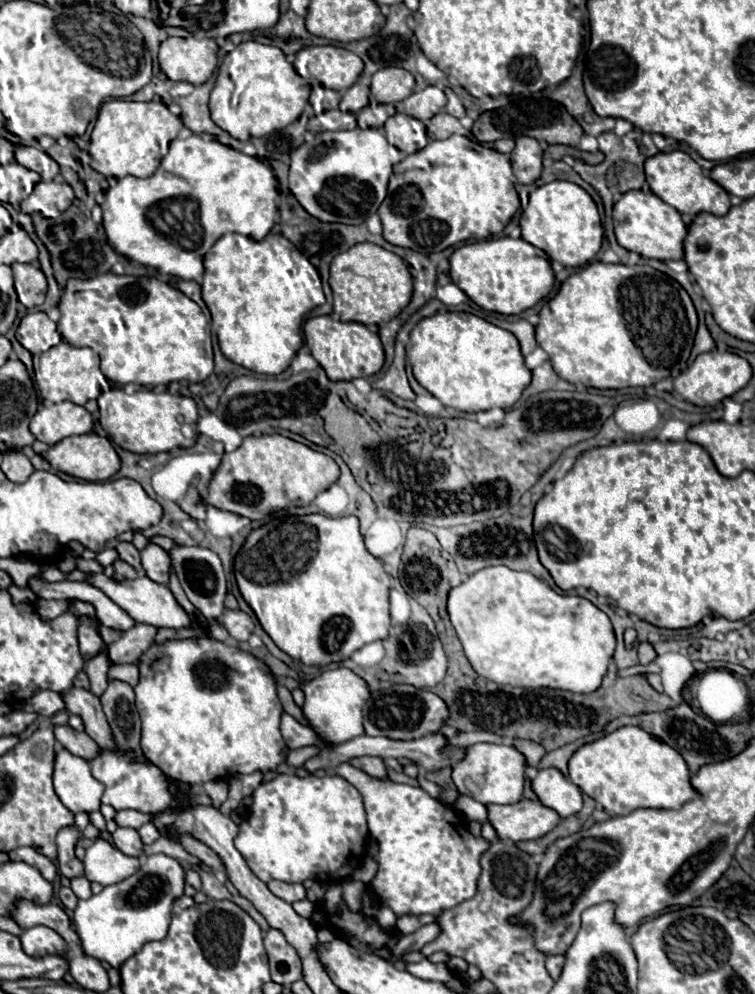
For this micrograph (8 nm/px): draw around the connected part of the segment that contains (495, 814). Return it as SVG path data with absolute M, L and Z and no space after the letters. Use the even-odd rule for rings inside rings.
M522 799L514 805L488 805L488 813L498 837L508 837L514 843L540 839L560 823L556 811L530 799Z

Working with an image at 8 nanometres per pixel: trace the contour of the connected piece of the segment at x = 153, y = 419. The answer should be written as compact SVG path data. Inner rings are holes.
M110 389L98 397L100 405L100 425L108 437L126 451L132 453L160 453L172 451L174 447L188 449L196 443L198 431L198 409L192 397L172 395L168 391L134 391L132 395L122 389Z

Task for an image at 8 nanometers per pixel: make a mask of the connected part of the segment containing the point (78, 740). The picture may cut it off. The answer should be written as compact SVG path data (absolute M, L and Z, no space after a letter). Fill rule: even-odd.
M54 727L54 735L72 755L78 755L86 761L92 761L96 755L100 755L100 747L96 747L86 733L78 733L72 727Z

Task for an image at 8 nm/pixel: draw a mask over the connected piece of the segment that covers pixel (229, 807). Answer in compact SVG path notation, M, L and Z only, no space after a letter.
M254 771L254 773L248 773L248 775L234 775L228 783L228 799L222 803L220 811L224 815L230 815L232 811L238 809L238 805L242 803L244 797L252 795L252 791L260 785L264 773L262 771Z

